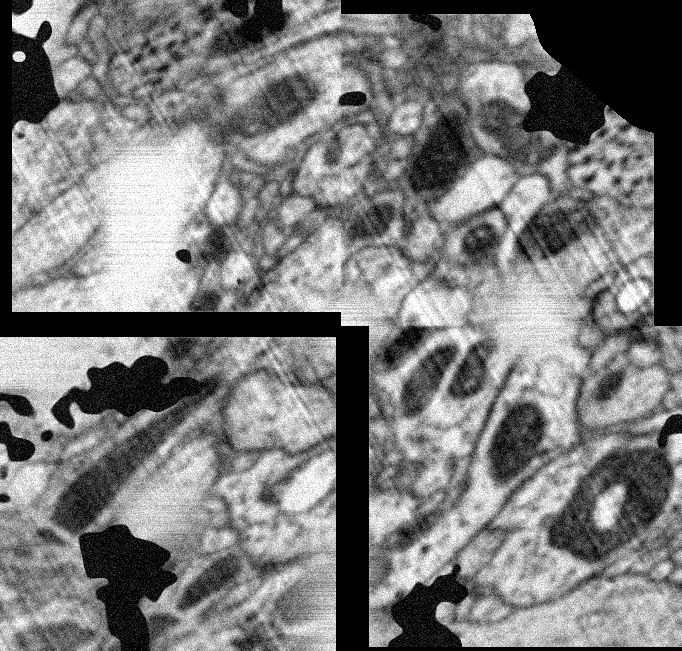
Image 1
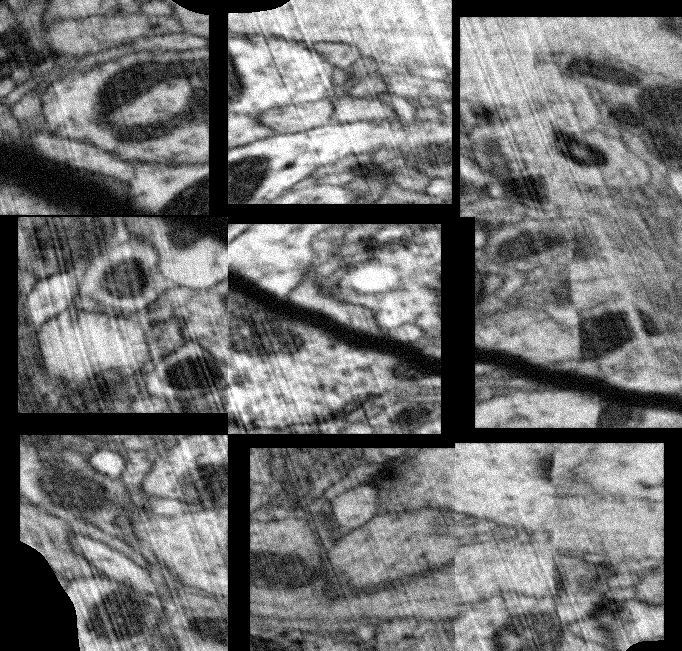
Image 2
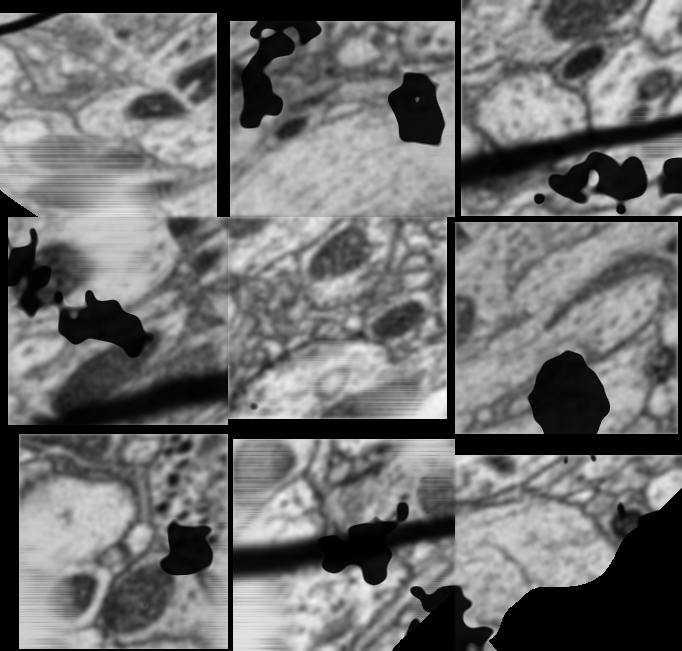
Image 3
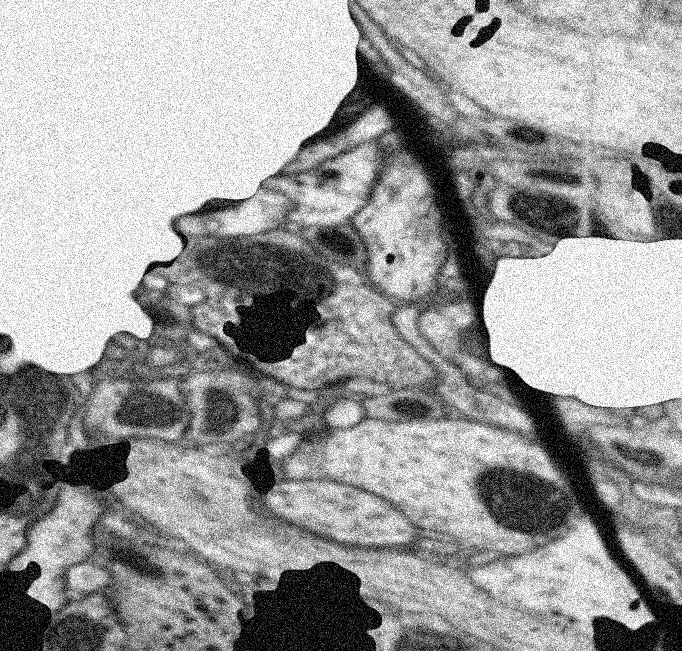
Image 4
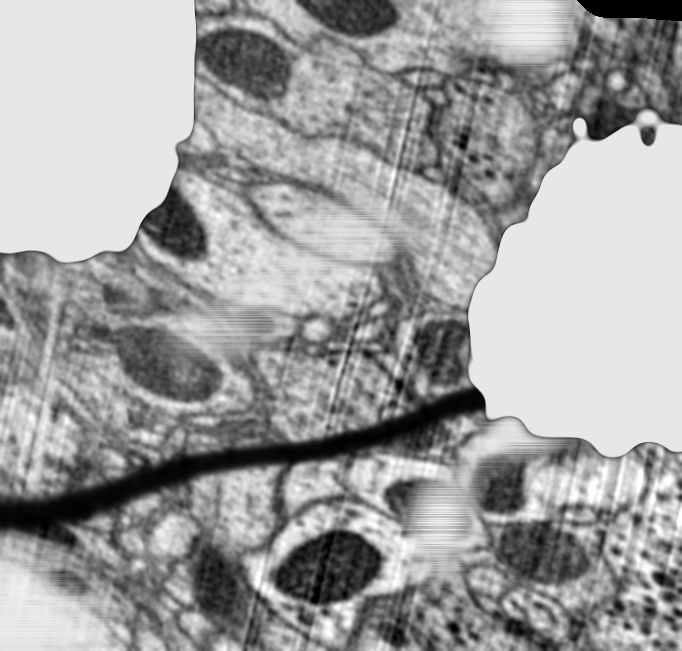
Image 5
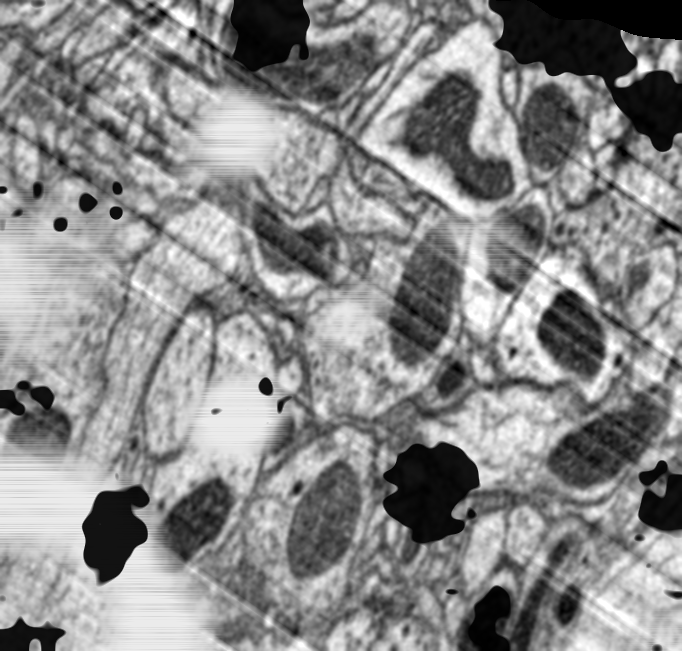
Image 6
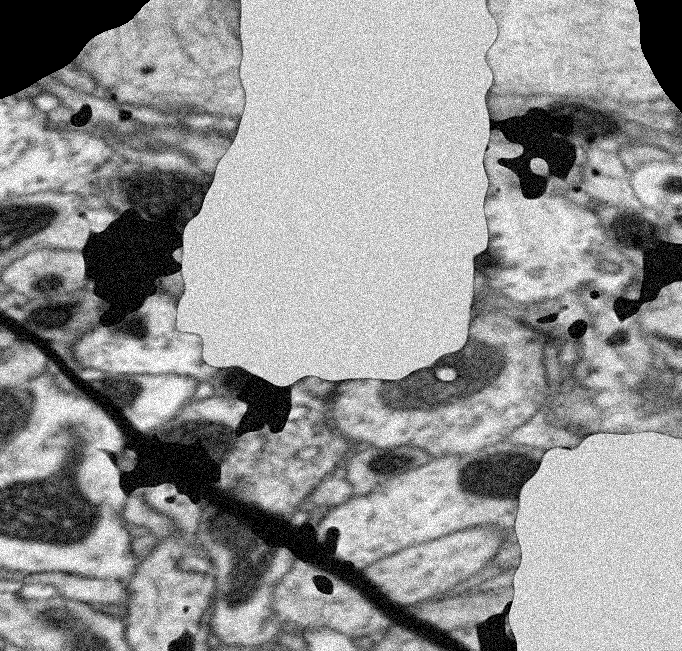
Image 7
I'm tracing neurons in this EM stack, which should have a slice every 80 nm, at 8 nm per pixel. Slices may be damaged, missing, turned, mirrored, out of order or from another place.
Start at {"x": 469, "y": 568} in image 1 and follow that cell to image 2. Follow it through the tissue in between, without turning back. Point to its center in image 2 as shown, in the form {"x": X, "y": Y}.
{"x": 285, "y": 120}

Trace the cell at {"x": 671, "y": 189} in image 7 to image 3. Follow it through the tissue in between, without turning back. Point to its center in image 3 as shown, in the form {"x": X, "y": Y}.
{"x": 19, "y": 134}

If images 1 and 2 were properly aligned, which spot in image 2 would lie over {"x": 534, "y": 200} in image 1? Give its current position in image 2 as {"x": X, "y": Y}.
{"x": 56, "y": 284}

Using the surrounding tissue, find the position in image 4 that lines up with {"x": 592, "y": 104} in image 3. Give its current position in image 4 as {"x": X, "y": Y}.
{"x": 355, "y": 215}

